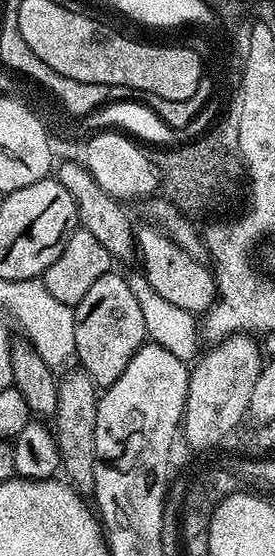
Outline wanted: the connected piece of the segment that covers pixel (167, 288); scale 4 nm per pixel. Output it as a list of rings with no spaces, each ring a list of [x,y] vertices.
[[[155,225],[146,226],[137,231],[137,255],[140,260],[143,258],[142,278],[171,304],[192,313],[206,312],[216,294],[212,268],[178,247],[166,231]]]

